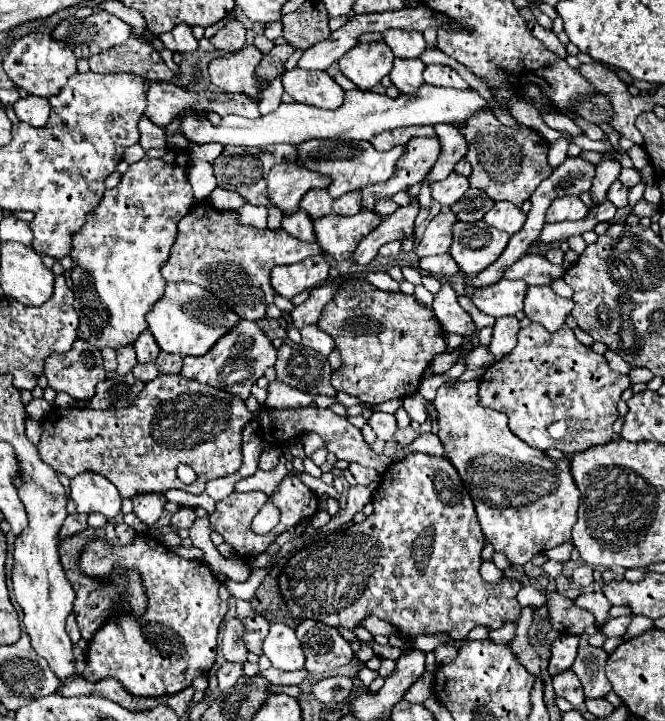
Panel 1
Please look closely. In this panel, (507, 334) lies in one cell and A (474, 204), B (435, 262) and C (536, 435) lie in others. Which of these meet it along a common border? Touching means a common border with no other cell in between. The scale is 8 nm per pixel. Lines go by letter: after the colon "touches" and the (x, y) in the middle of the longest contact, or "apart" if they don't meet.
A: apart
B: apart
C: touches (513, 348)

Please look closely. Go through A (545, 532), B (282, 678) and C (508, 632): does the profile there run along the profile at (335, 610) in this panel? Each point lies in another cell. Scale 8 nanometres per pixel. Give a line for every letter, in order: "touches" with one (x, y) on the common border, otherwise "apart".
A: touches (460, 478)
B: apart
C: touches (502, 624)

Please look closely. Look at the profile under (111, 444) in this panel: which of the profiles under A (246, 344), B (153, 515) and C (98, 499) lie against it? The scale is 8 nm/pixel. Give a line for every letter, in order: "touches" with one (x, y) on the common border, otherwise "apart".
A: touches (213, 386)
B: touches (147, 493)
C: touches (102, 476)

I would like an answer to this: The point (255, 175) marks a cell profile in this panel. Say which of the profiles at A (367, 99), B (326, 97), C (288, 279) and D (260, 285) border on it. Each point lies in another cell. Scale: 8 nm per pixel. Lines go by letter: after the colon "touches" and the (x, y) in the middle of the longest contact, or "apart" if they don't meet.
A: touches (260, 147)
B: apart
C: apart
D: touches (273, 228)

